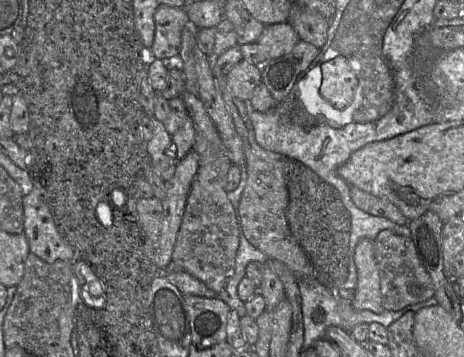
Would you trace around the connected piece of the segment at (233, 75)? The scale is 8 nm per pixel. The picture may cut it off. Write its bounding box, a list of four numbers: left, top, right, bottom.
[225,59,261,102]

